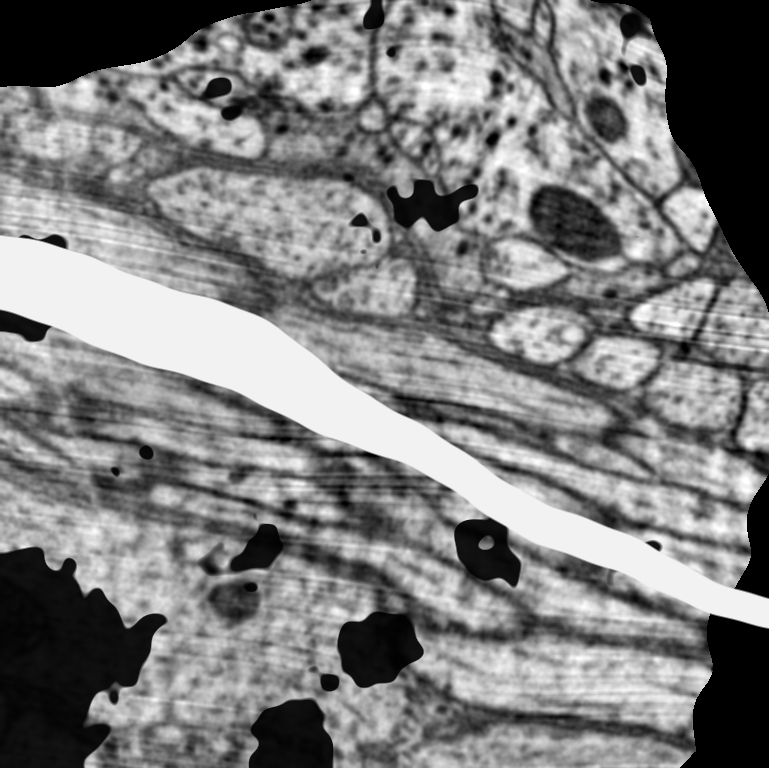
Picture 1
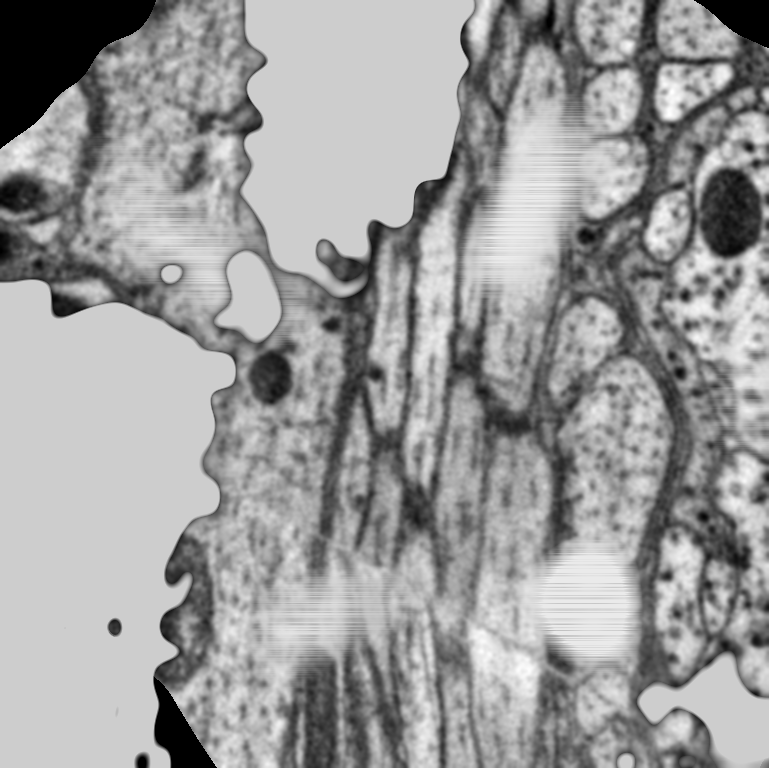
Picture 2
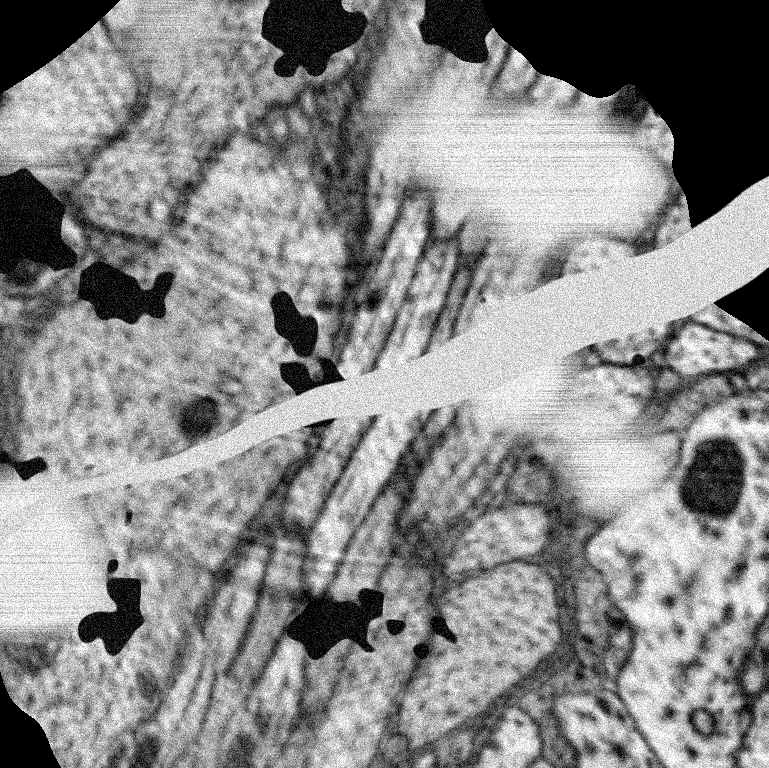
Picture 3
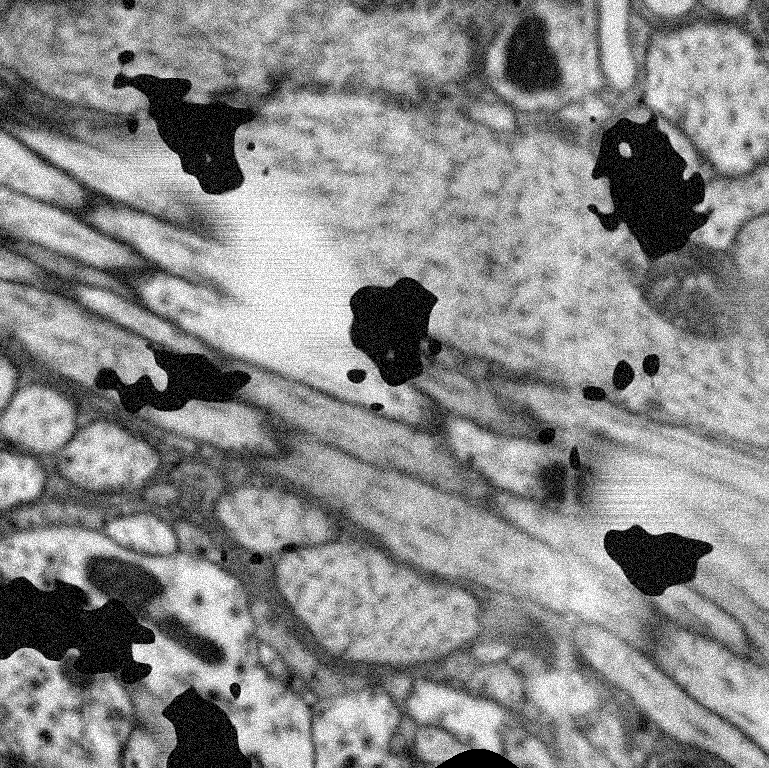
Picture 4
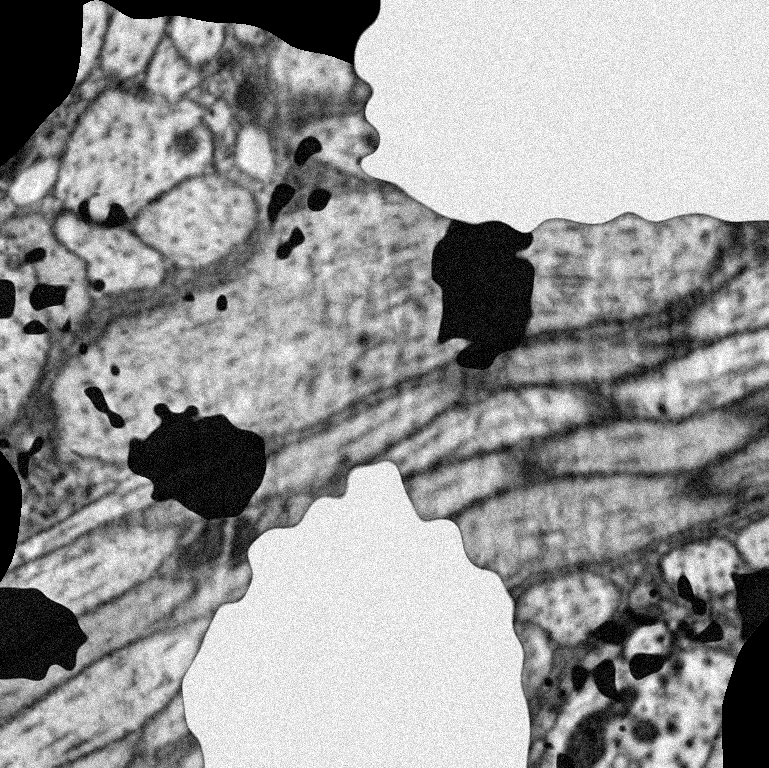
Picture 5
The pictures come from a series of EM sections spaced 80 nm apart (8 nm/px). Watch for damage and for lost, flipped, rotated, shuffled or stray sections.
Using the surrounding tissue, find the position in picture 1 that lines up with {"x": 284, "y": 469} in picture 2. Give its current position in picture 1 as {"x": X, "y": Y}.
{"x": 152, "y": 560}

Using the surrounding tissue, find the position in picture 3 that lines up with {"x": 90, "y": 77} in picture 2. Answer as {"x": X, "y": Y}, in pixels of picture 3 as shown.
{"x": 144, "y": 62}

